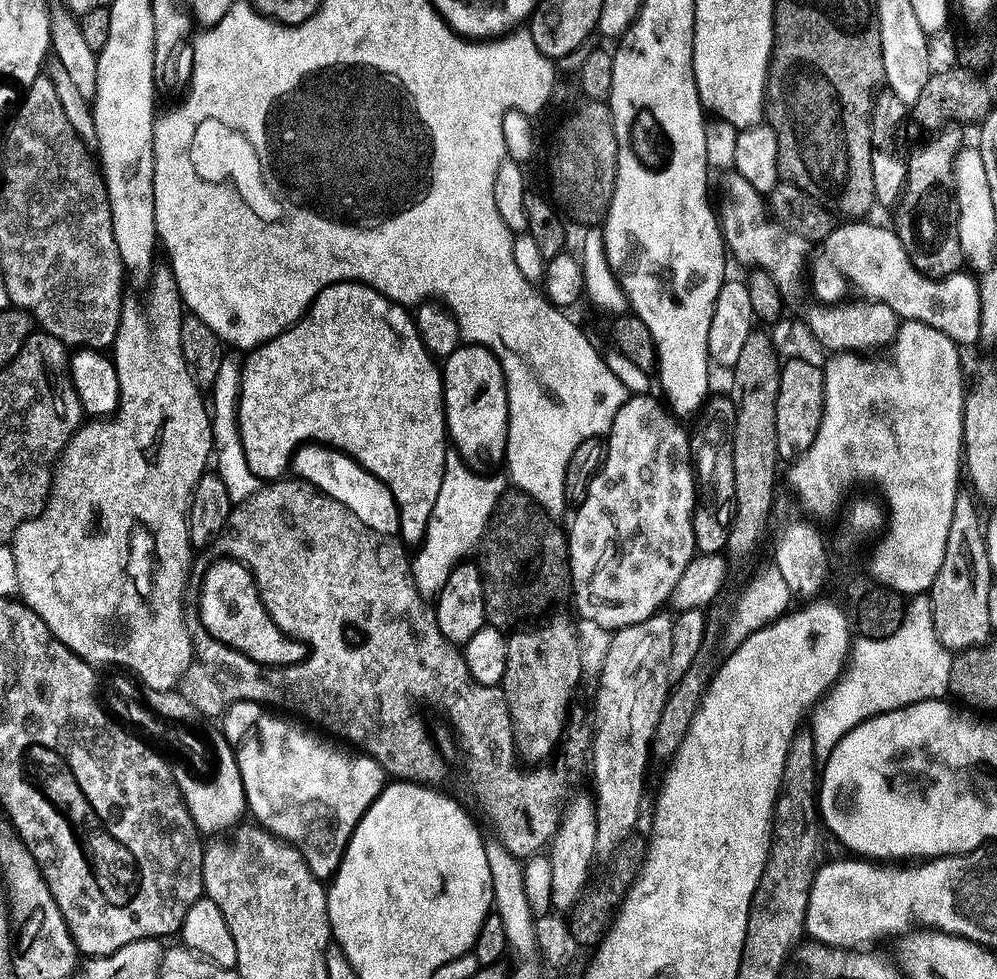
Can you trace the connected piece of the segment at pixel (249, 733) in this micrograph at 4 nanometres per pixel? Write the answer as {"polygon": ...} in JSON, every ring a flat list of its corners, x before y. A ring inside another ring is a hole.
{"polygon":[[263,704,234,705,222,717,222,735,228,739,228,745,236,751,236,761,242,774,251,819,299,850,312,873,321,882,328,882,340,869,353,834,388,787,390,777,374,758,356,750,349,750,307,727,299,728,283,718,288,719,269,710]]}

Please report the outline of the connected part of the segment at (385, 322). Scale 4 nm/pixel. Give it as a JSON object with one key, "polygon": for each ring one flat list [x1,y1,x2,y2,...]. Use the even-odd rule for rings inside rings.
{"polygon":[[379,294,371,297,372,308,328,308,327,295,319,296,312,303,304,318,295,326,274,338,268,344,257,348,247,357,244,373,240,376,240,432,242,446,245,447,248,471,260,482,275,482,285,479,292,467,292,458,299,448,305,446,327,446,337,452,346,453,350,459,357,460,370,474,374,474,390,490,396,499,400,511,400,531,405,545,423,545,428,533,428,523,434,514,434,506,438,503,438,494,442,491,442,478,446,474,446,458,450,451,450,437,448,435,448,420,444,417,444,378,437,361,433,359,426,346,419,337,416,321,409,309,388,300]]}

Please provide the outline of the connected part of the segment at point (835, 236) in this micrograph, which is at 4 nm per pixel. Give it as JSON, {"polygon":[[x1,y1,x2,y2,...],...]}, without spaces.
{"polygon":[[851,221,843,223,838,227,835,227,835,230,830,237,822,244,822,250,824,250,824,262,818,262,814,266,814,272,812,274,814,282,814,292,819,300,819,303,822,303,826,306,831,306,834,304,841,303,847,296,845,296,848,290,848,284,845,281,846,279,850,280,858,289,859,292,865,299,870,299,879,304,884,304,890,306,896,314,900,316,903,321,922,321,924,324,938,330,940,333,946,334,952,341,954,341,959,347,966,348,966,346,972,346,974,344,979,345,981,343,981,290,979,281,969,273,959,272,952,276,943,277,941,280,928,277,924,273,920,272,915,266,913,266,912,259,909,258,908,252,905,250,905,247,902,246,899,233,894,231,891,227,884,228,882,226,876,226,874,224,868,224,869,222,865,221]]}

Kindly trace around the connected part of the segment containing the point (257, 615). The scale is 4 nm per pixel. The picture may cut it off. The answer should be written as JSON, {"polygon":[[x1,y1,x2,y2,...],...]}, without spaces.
{"polygon":[[223,558,204,576,204,589,200,592,198,620,218,642,240,651,246,658,266,668,293,668,304,663,310,655,308,645,292,639,274,622,266,610,264,599,251,570,237,560]]}

